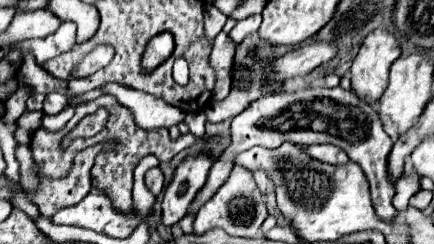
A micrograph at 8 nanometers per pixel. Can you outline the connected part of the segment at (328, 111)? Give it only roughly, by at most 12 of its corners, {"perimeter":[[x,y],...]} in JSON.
{"perimeter":[[342,88],[270,94],[232,120],[196,210],[252,146],[334,144],[360,164],[376,214],[396,214],[392,140]]}

